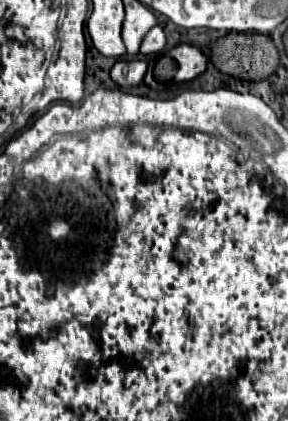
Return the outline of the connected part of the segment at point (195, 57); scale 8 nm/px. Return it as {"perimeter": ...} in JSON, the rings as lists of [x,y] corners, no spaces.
{"perimeter":[[[178,44],[168,54],[178,62],[178,74],[176,74],[178,82],[194,80],[206,70],[206,64],[208,64],[206,56],[200,52],[200,48],[192,44]]]}

